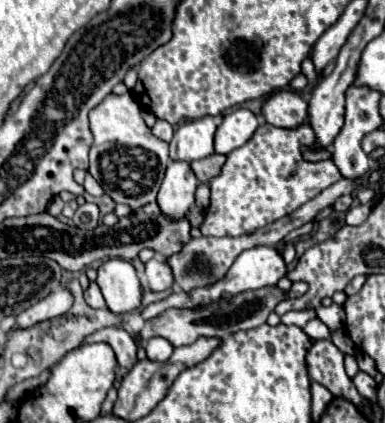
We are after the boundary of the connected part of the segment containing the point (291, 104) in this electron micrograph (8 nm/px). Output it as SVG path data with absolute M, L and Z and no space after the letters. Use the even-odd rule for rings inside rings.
M278 91L262 107L266 121L282 129L298 129L308 115L308 101L292 91Z

